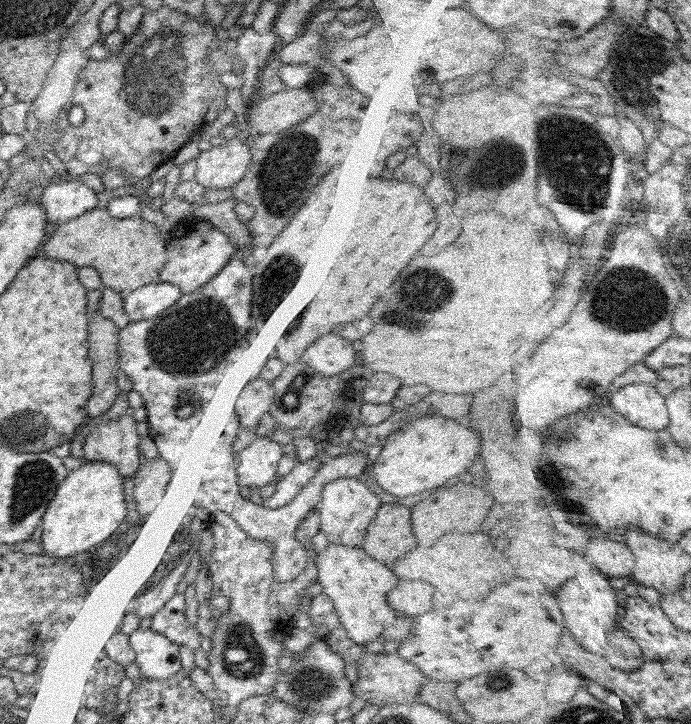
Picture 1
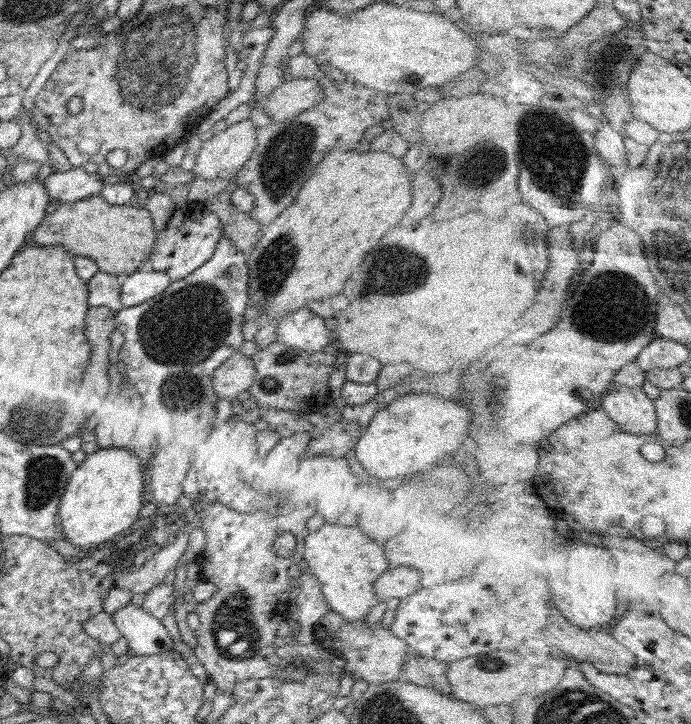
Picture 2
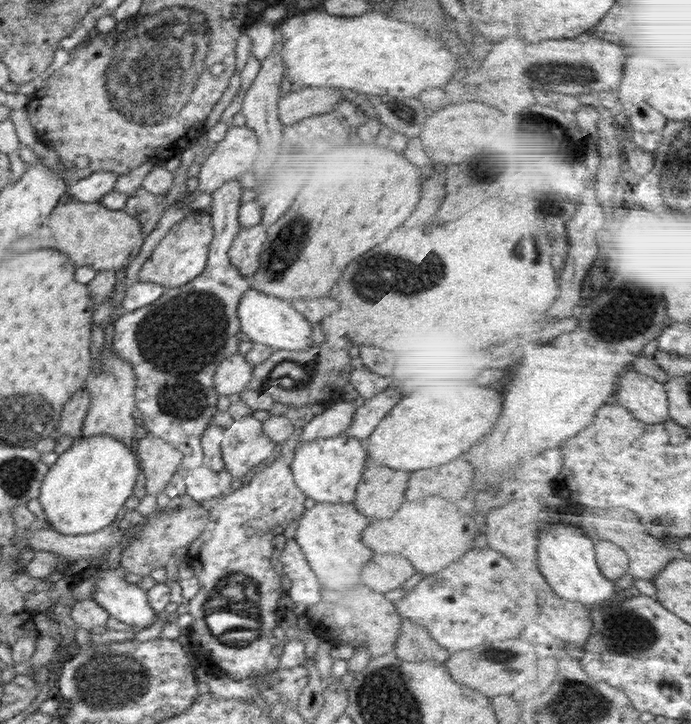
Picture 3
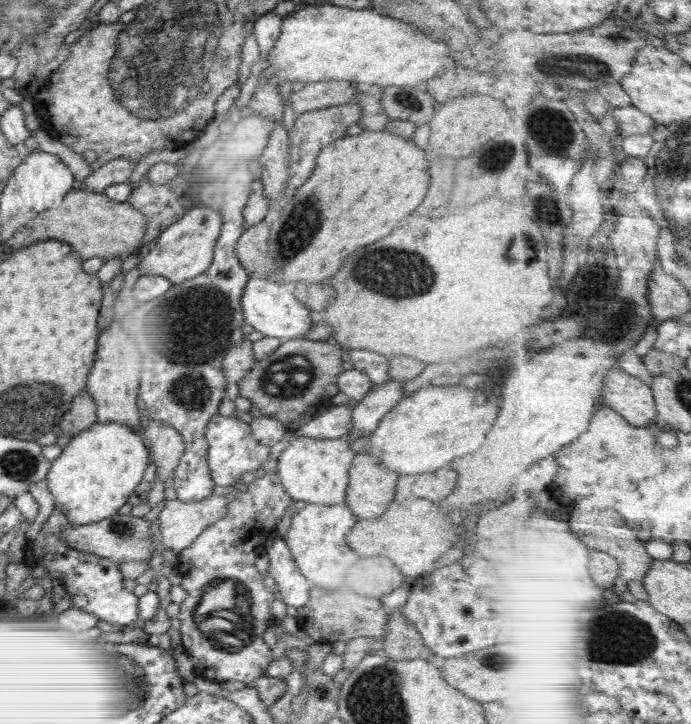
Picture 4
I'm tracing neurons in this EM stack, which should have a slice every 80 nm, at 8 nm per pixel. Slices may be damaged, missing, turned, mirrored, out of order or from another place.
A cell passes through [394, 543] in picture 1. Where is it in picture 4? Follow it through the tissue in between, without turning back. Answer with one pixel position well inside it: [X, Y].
[371, 489]

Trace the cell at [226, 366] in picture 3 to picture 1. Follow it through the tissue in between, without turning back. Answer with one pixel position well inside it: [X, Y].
[256, 398]

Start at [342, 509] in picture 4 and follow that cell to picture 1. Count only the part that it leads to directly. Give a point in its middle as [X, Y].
[358, 585]

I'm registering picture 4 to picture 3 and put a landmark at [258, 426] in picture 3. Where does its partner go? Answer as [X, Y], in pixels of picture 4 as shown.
[250, 433]

